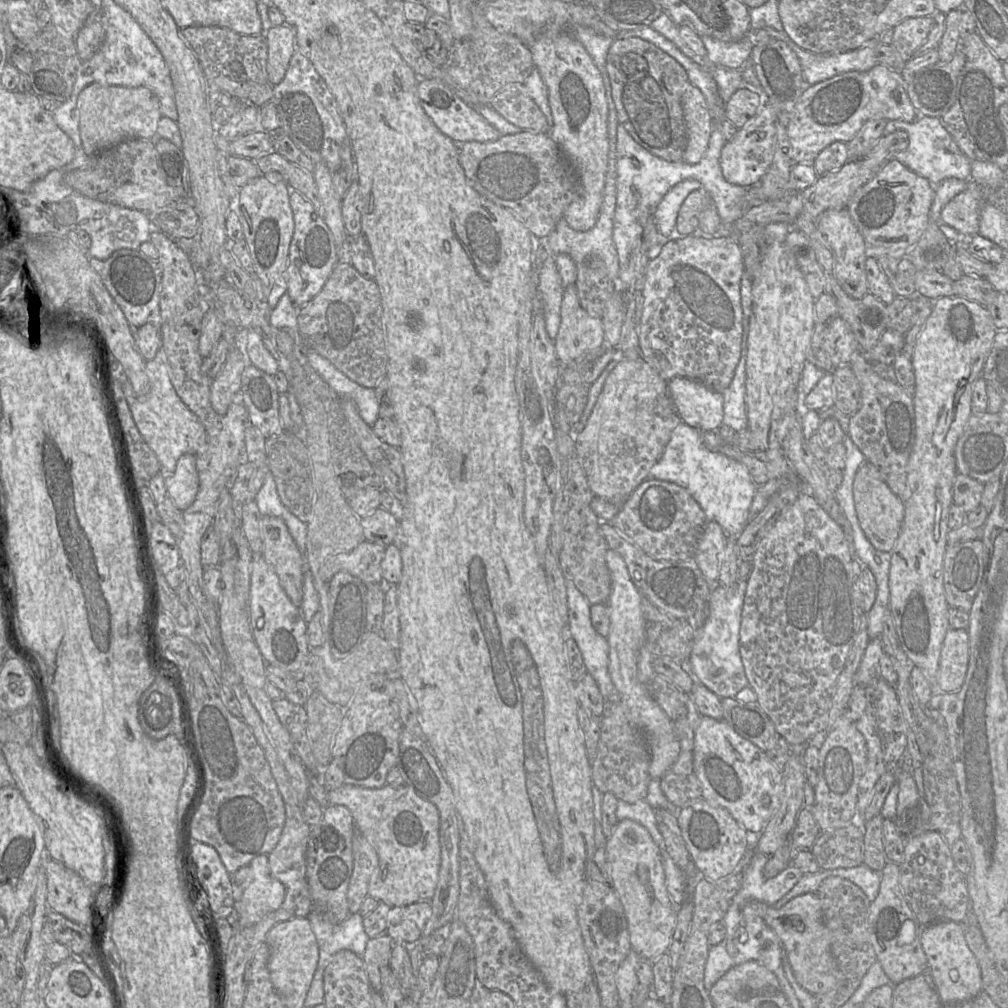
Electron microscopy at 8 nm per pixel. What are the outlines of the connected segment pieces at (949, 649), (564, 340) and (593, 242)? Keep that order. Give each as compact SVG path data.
M949 629L940 653L939 670L936 677L938 688L944 693L958 691L965 680L968 662L968 631Z
M575 284L564 289L561 303L561 323L554 339L559 362L569 362L581 358L586 353L594 352L605 345L605 332L602 319L588 314L580 304Z
M616 151L609 152L608 165L604 187L604 197L601 213L595 226L586 232L579 232L570 228L564 219L560 220L554 231L546 238L540 238L550 253L555 255L569 255L575 263L584 262L589 255L596 255L601 258L606 265L609 276L613 281L618 276L619 260L613 241L615 211L617 202L617 169L616 169Z

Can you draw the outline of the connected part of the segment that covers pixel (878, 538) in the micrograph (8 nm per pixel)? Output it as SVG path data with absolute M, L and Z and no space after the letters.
M864 462L855 474L853 498L859 524L869 542L875 549L891 553L902 526L904 502L891 491L877 468L869 462Z

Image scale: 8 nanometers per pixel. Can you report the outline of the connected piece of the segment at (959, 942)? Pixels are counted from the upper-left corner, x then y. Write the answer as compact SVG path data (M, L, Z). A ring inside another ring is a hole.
M941 921L924 926L921 944L927 957L929 979L942 1003L969 1000L982 991L981 970L966 943L960 923Z

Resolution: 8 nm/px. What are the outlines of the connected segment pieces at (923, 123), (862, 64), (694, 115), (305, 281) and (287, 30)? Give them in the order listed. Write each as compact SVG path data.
M919 115L913 122L889 120L884 134L903 130L908 134L908 146L895 153L894 158L907 166L910 170L926 178L937 186L947 178L970 180L971 160L960 150L951 134L944 127L941 118Z
M772 27L764 29L771 38L786 43L796 54L803 79L809 86L847 72L867 72L877 64L875 48L879 40L871 40L856 50L817 54L797 46L784 31Z
M688 82L682 96L682 108L687 132L683 162L694 164L705 154L711 136L711 113L699 88Z
M291 190L290 206L294 217L294 233L289 247L286 270L287 294L297 308L311 301L327 282L336 265L336 243L334 236L312 203L301 193Z
M273 25L264 36L268 46L268 82L274 87L283 80L291 57L297 51L295 31L288 25Z

